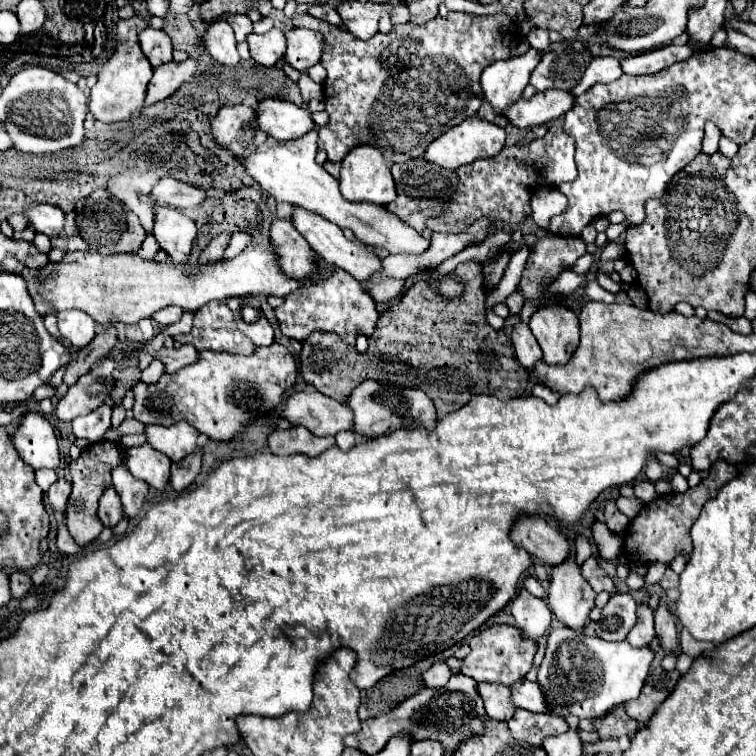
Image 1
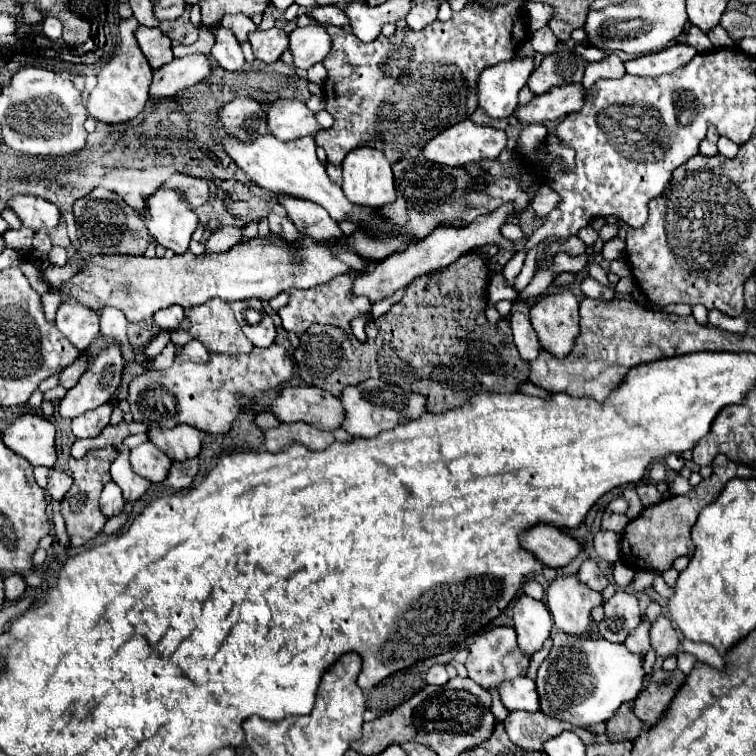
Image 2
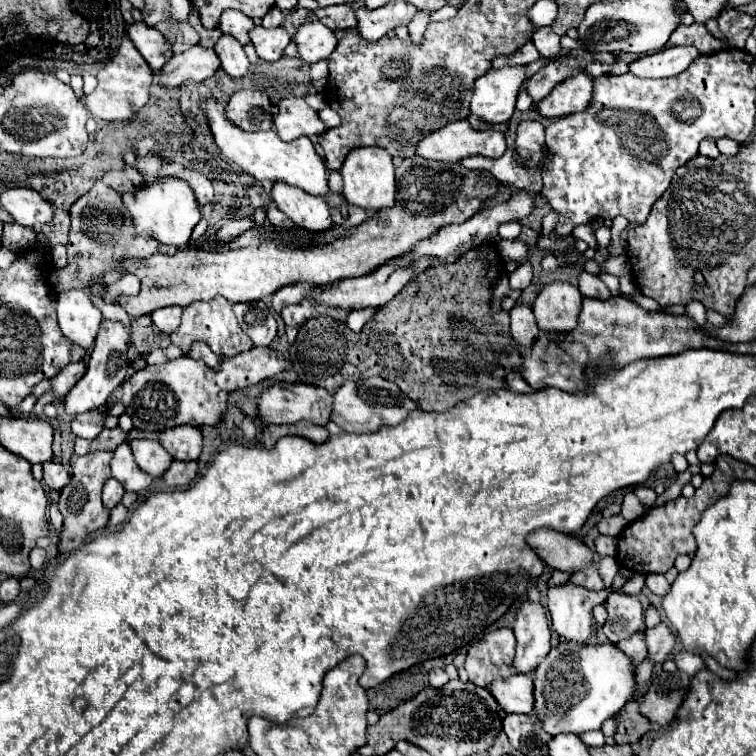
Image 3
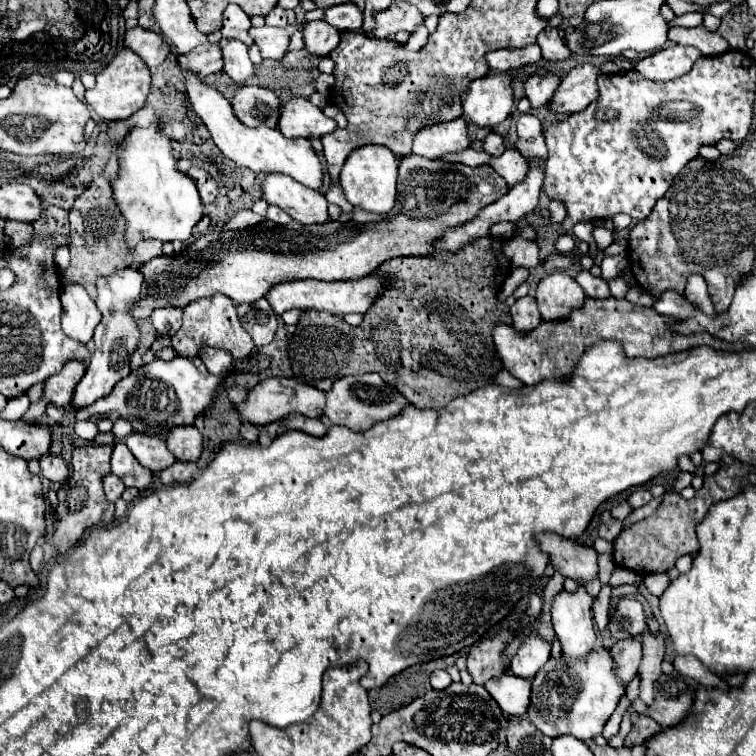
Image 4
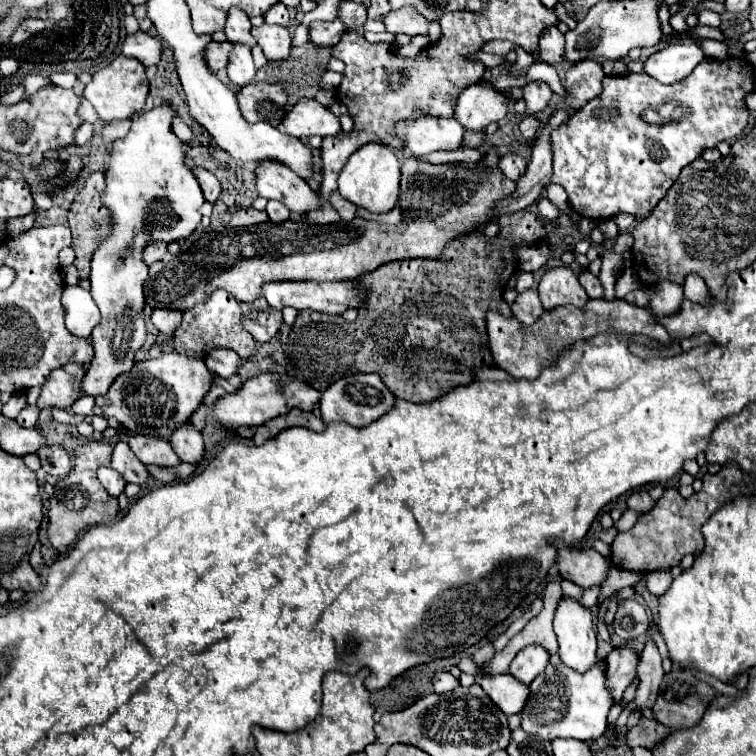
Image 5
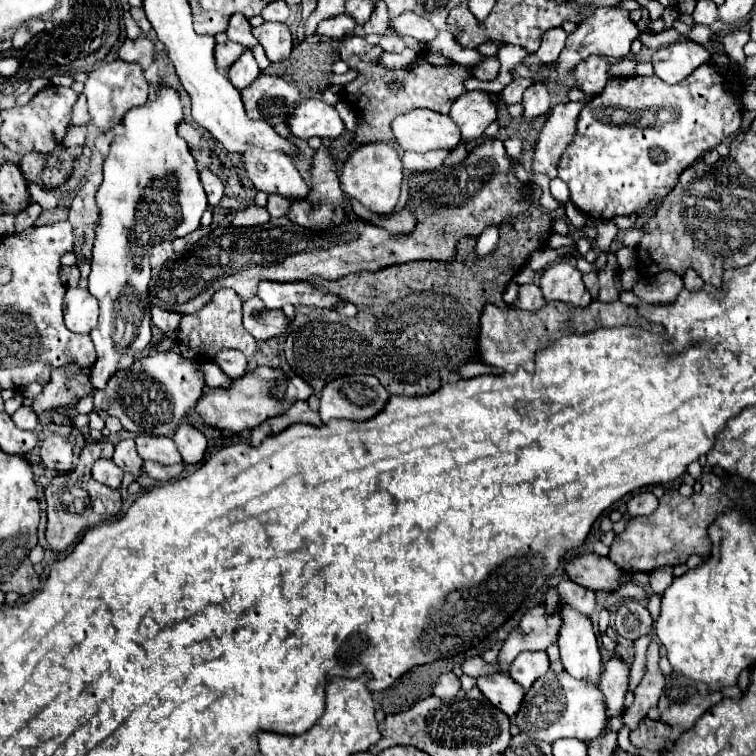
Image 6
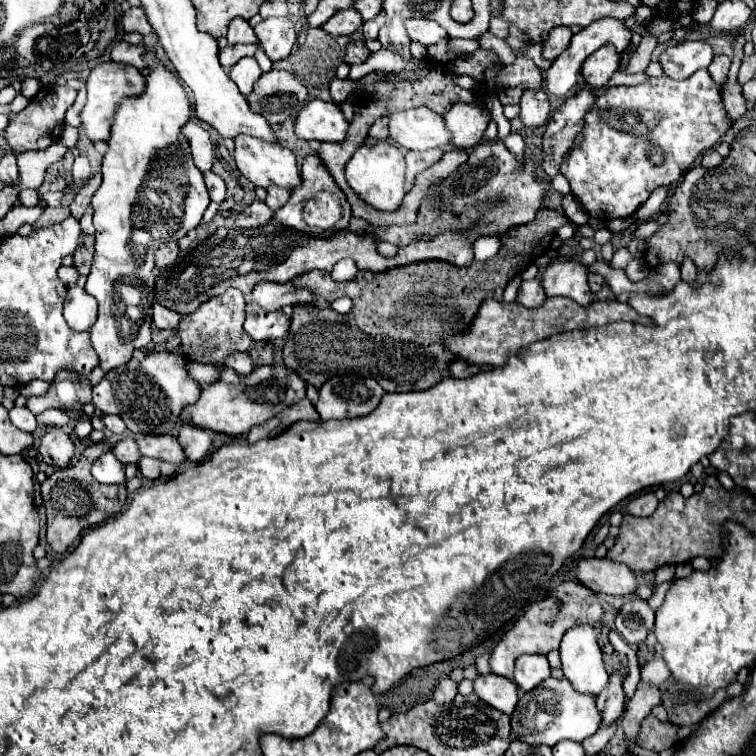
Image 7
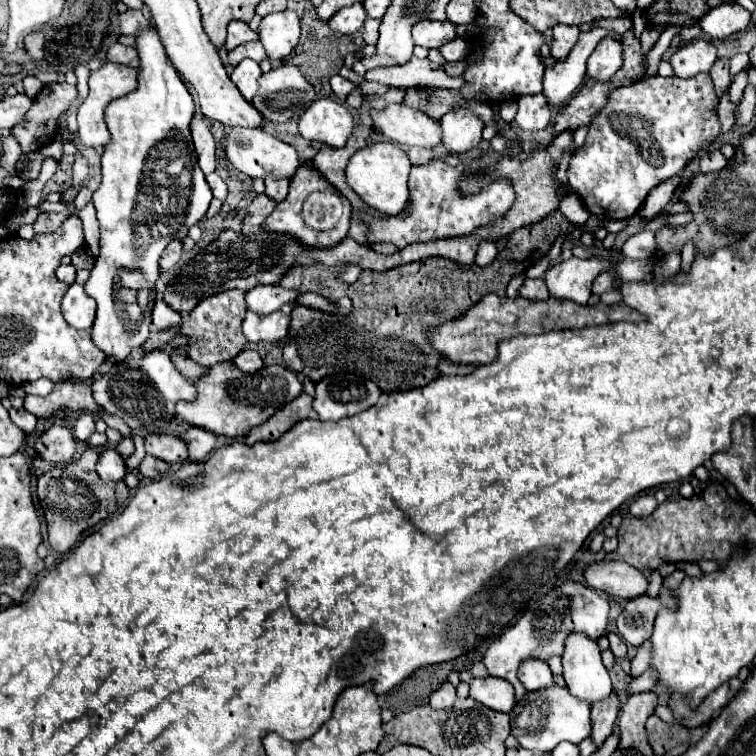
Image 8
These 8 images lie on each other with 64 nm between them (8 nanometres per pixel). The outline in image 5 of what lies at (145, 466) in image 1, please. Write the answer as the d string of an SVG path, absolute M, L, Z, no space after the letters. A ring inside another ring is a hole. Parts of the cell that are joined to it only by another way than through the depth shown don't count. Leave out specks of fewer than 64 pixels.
M134 434L128 438L128 446L146 466L176 466L180 462L168 440Z

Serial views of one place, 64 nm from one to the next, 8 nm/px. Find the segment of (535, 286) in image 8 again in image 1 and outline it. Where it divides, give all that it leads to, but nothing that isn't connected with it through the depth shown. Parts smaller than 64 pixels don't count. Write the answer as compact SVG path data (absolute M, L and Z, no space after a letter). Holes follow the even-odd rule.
M516 324L512 330L512 344L514 344L514 352L516 352L516 360L532 370L534 364L538 360L542 360L542 350L534 338L534 334L530 332L530 328L526 324Z

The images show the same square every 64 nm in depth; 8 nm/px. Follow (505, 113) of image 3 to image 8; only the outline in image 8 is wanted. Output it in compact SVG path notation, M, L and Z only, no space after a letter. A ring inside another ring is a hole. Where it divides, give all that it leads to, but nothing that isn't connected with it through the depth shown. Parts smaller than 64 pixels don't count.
M452 108L448 114L444 114L444 118L440 118L440 124L444 132L442 144L450 154L464 154L482 142L484 122L468 108Z

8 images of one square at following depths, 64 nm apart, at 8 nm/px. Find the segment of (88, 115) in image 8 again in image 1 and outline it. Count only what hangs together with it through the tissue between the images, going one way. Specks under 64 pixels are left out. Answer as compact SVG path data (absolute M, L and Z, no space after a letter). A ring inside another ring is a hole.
M134 16L128 20L118 22L116 30L116 52L114 56L100 68L98 82L90 90L90 112L100 122L120 122L120 120L132 120L138 118L142 106L144 106L144 94L146 86L152 78L152 66L148 58L144 58L144 52L138 44L138 34L146 28L146 20L142 16Z

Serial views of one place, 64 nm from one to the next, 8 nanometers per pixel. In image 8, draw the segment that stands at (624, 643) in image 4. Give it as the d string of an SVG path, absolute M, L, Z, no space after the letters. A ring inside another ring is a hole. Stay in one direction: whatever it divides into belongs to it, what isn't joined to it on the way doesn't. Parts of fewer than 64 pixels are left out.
M612 692L610 696L602 698L600 702L596 702L592 706L592 720L594 720L592 738L594 738L594 744L598 748L612 734L612 728L614 728L614 722L618 718L618 712L620 712L620 698L618 698L616 692Z

